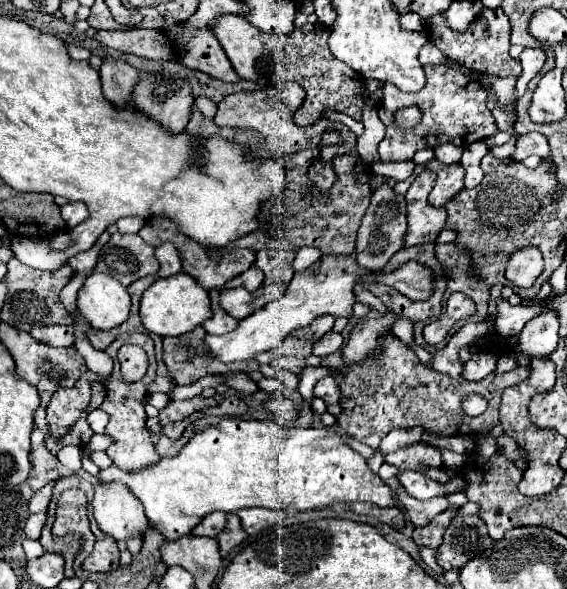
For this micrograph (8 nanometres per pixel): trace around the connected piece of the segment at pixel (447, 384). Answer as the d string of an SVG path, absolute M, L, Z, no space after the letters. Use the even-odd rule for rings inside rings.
M388 334L382 342L382 351L374 360L366 360L356 364L350 370L342 370L342 356L334 352L322 358L322 366L340 372L336 376L340 388L340 406L342 412L338 416L338 426L348 436L360 440L362 444L372 446L374 450L380 446L382 438L392 428L416 428L420 426L424 432L434 432L442 436L468 436L468 434L488 434L498 424L498 408L500 396L506 388L518 386L530 376L528 368L514 368L504 374L482 378L480 382L464 382L462 378L450 378L446 374L436 374L428 366L424 366L412 350L408 350L396 336ZM468 394L478 394L488 400L488 408L484 414L472 418L462 410L462 400Z

